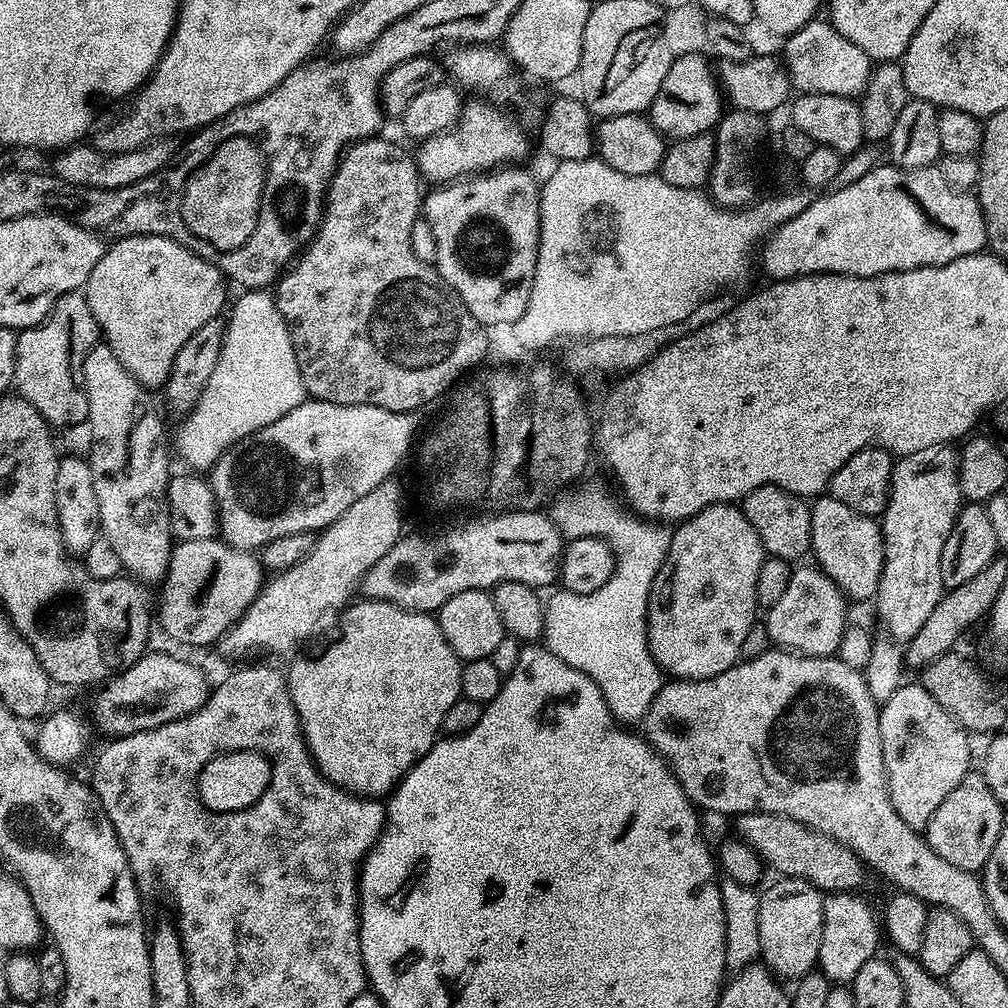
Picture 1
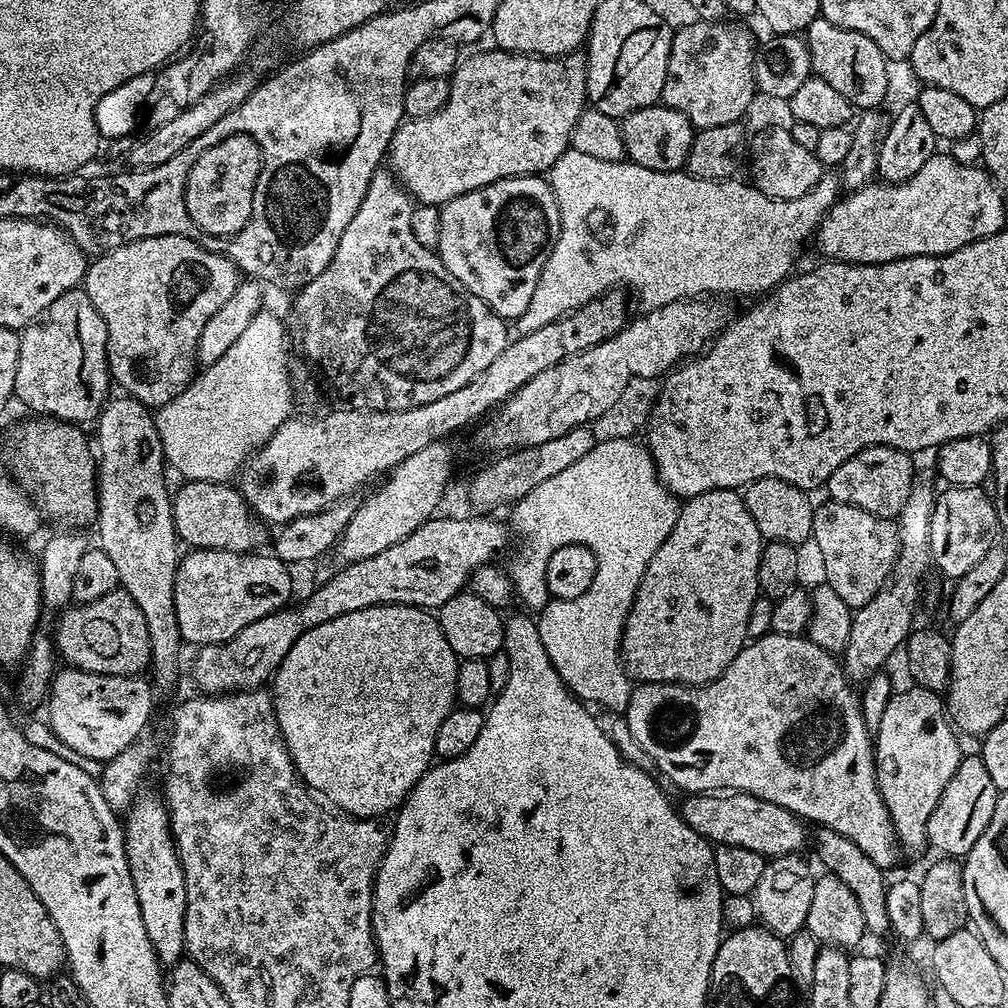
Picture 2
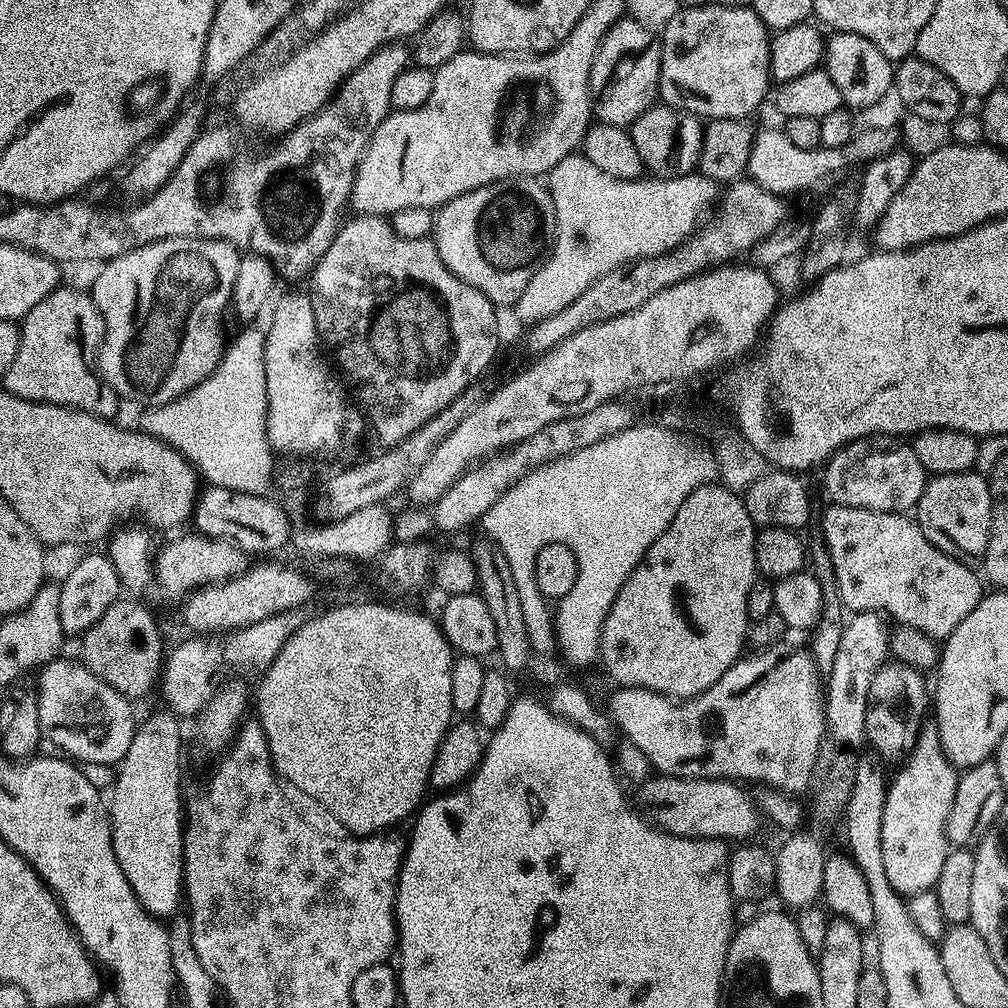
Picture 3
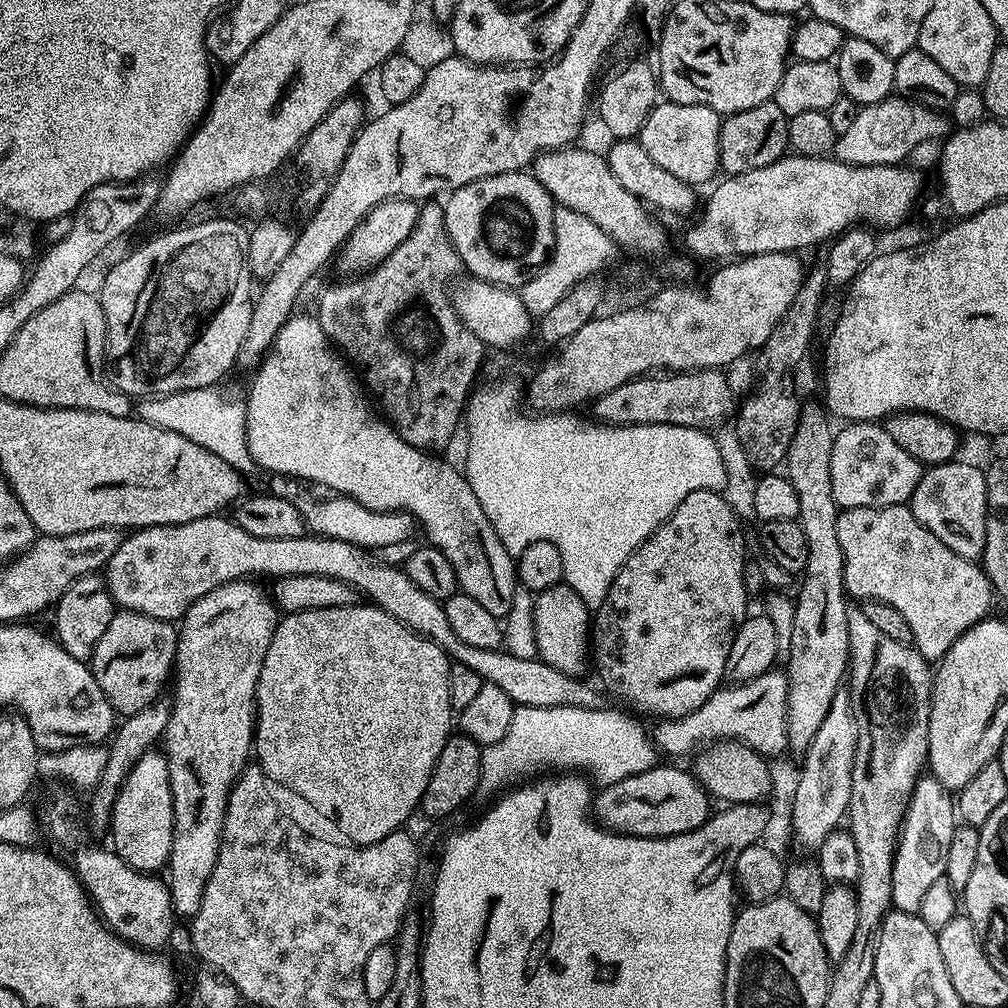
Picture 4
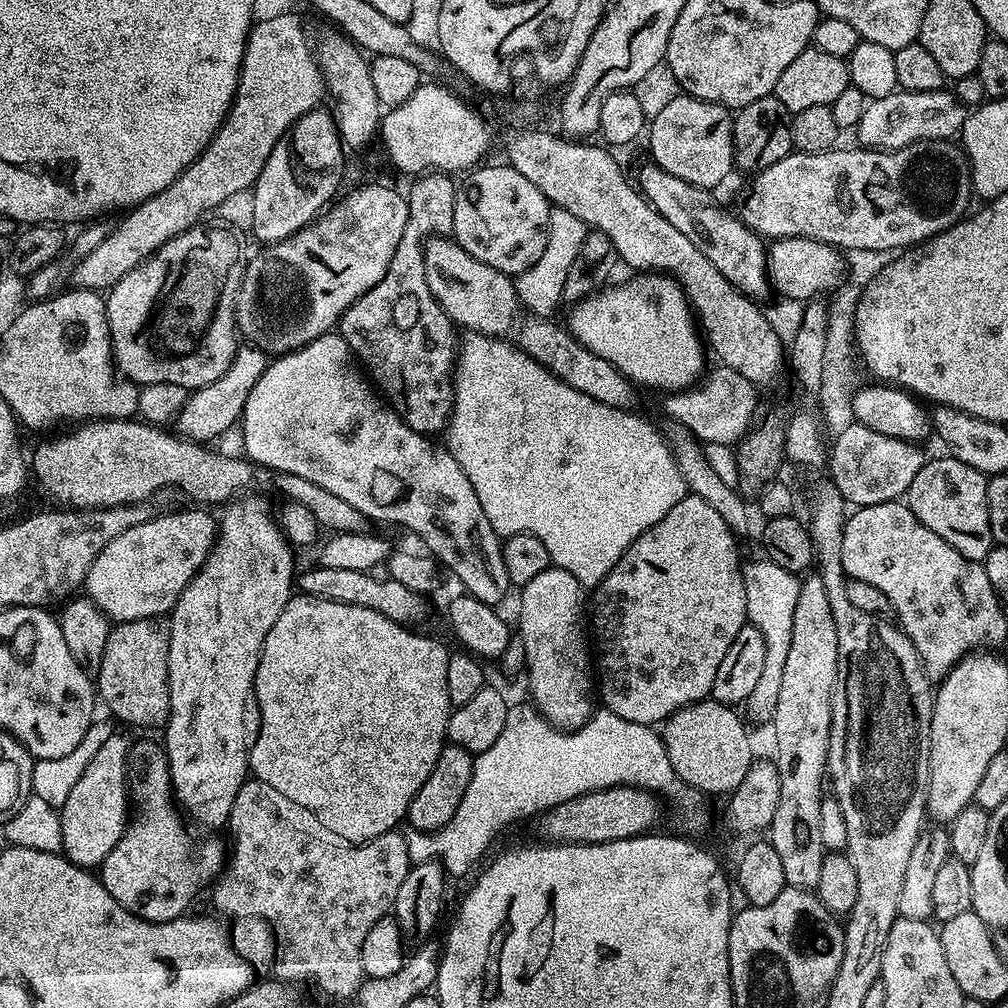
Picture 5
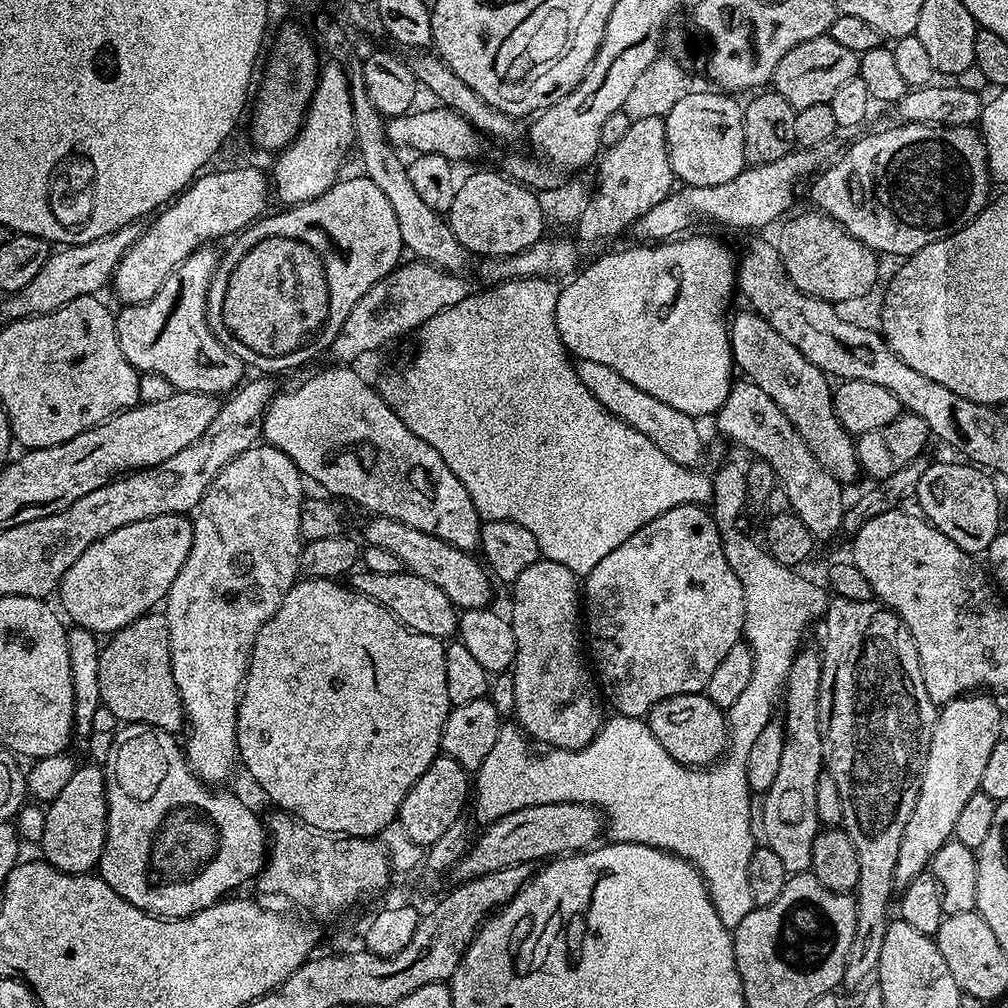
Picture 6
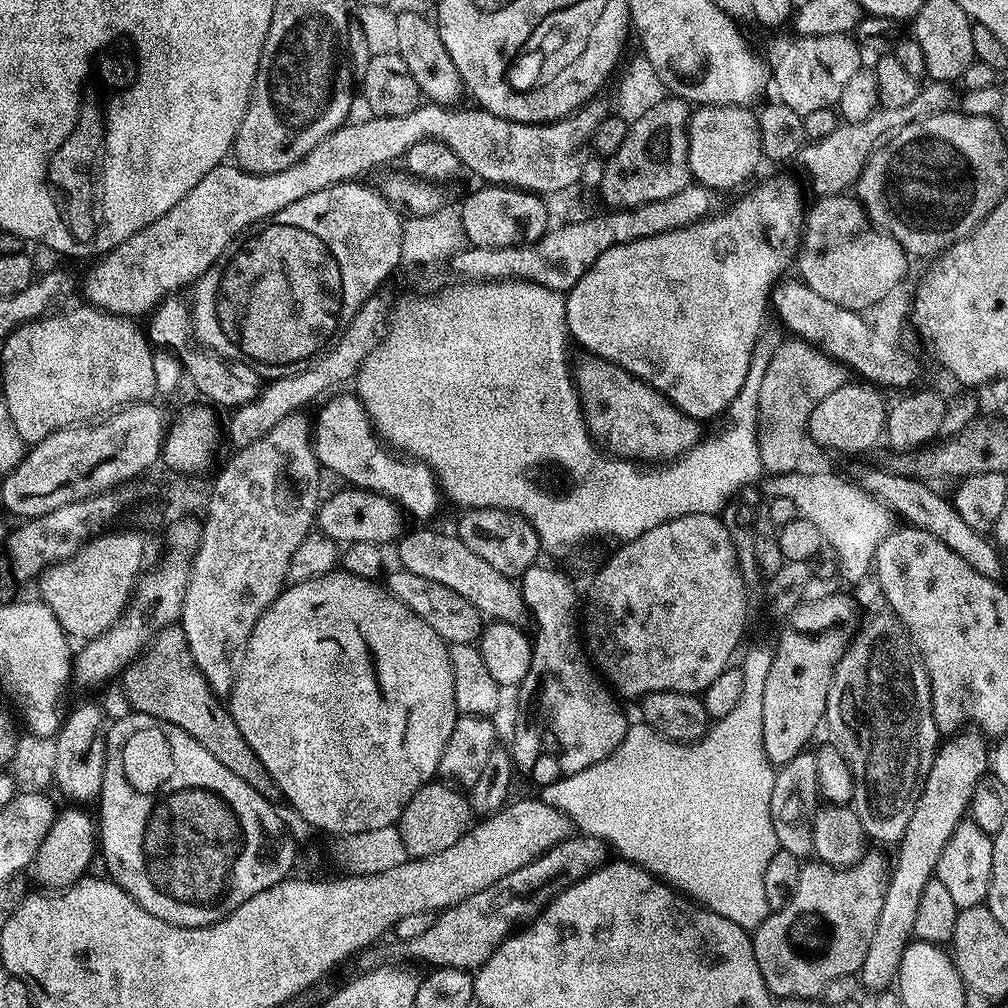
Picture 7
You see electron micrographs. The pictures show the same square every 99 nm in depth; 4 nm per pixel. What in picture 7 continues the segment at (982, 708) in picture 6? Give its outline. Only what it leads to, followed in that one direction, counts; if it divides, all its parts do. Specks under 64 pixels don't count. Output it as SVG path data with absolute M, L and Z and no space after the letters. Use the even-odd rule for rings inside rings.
M963 732L949 735L937 747L932 769L918 798L918 806L914 806L910 826L906 826L904 837L895 849L896 865L890 868L890 875L886 880L882 914L878 914L878 926L874 930L874 938L870 938L866 962L862 962L858 973L859 983L865 989L868 987L872 994L885 991L900 973L902 954L914 936L914 918L918 918L918 898L922 898L926 882L934 879L938 858L950 834L954 834L961 820L965 819L976 783L989 771L989 741L984 741L976 732Z

